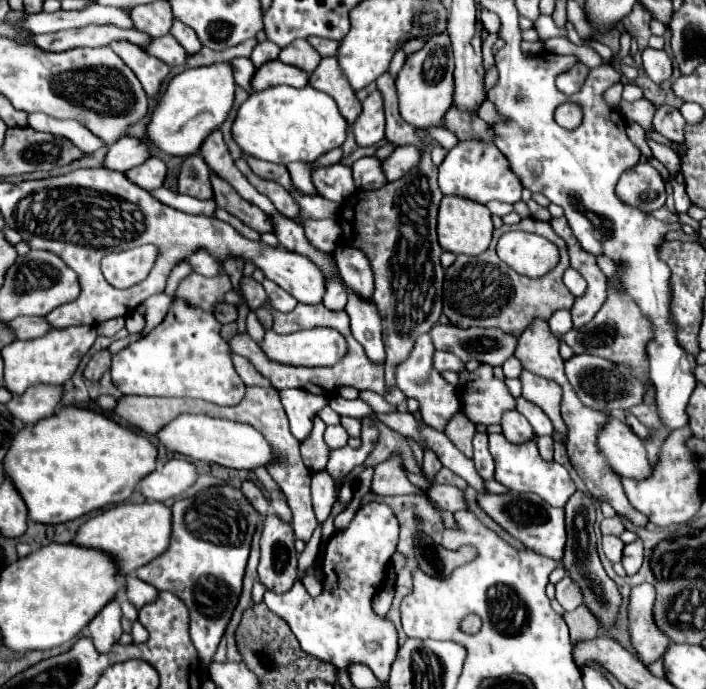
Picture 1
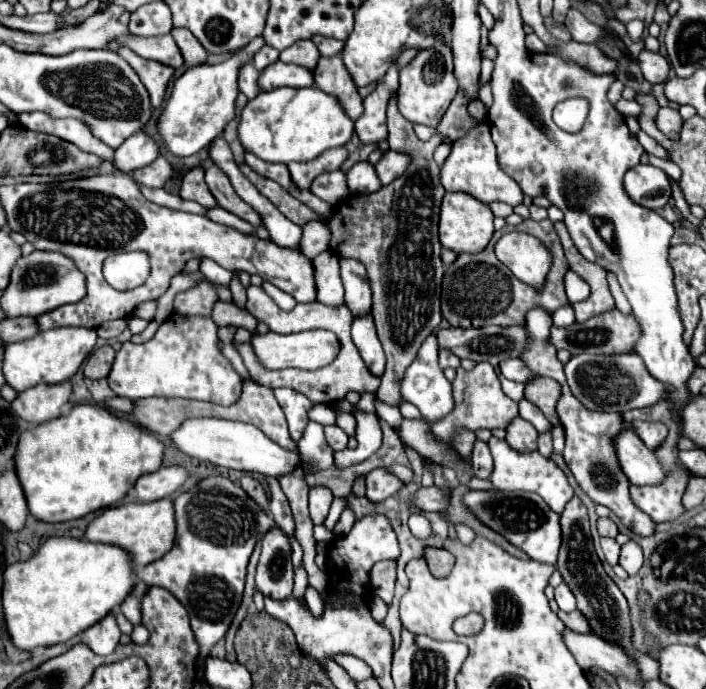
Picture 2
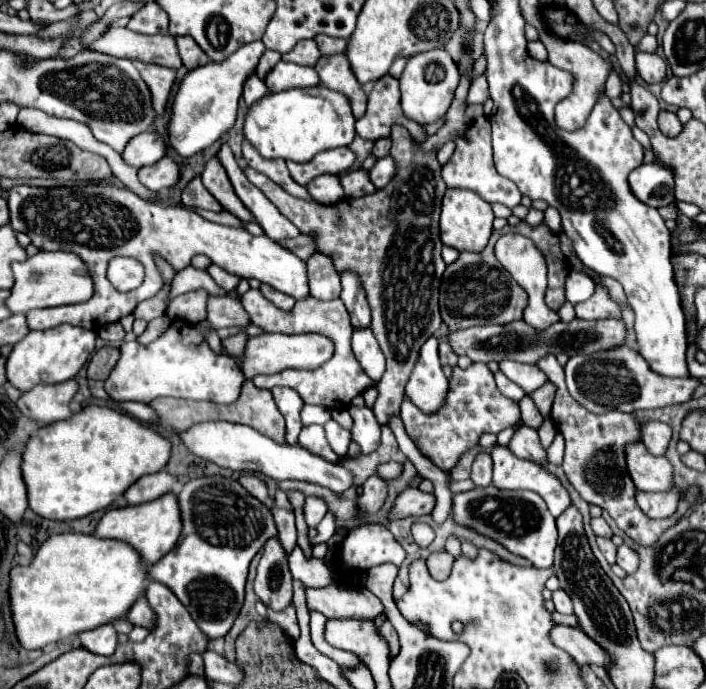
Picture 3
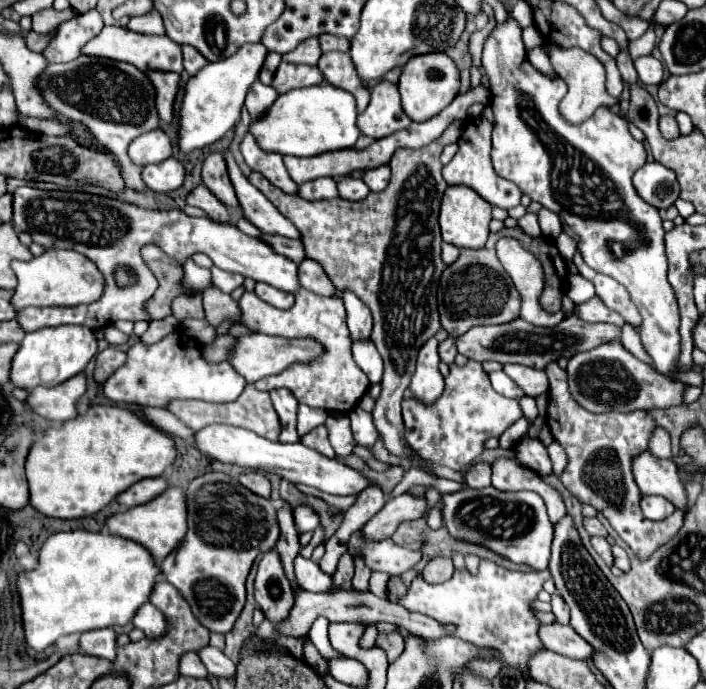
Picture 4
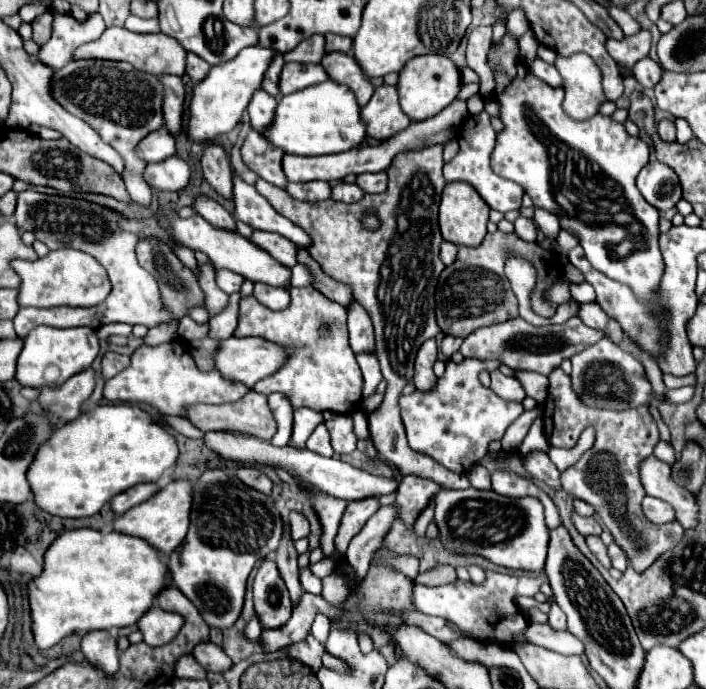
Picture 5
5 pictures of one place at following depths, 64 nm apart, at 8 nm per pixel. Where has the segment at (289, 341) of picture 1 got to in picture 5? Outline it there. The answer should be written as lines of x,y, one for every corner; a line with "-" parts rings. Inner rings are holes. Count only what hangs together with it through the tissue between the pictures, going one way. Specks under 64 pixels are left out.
232,336
220,344
216,368
230,380
238,380
252,388
258,380
278,372
290,358
284,346
266,338

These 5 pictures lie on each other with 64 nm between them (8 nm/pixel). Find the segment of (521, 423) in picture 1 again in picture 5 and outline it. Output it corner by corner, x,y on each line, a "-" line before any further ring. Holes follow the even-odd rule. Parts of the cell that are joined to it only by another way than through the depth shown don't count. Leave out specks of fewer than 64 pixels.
534,450
526,456
520,454
520,460
526,468
526,472
532,476
532,478
538,478
542,482
546,482
548,486
552,488
560,488
560,472
556,470
556,466
550,462
548,454
546,452
540,452
540,450

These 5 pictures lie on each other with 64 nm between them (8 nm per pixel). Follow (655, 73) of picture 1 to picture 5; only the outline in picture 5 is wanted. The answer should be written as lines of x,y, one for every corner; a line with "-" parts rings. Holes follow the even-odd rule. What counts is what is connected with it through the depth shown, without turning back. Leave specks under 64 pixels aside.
642,58
634,64
632,68
634,72
634,78
644,86
644,88
654,88
658,82
660,82
660,76
662,76
662,68
658,62
654,62
652,58

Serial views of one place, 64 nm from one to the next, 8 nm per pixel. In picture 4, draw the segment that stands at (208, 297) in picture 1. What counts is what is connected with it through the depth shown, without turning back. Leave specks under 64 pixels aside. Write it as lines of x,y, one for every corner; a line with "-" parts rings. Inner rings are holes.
194,292
188,296
178,296
172,300
172,316
176,320
186,320
186,318
204,318
204,308
202,308
202,294

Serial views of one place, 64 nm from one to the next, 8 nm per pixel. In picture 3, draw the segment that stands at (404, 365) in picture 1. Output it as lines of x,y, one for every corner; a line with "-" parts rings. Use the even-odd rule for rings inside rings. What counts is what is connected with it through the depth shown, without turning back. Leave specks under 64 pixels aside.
432,336
420,350
420,358
406,384
406,398
422,412
436,414
446,404
448,378
438,360
438,338

